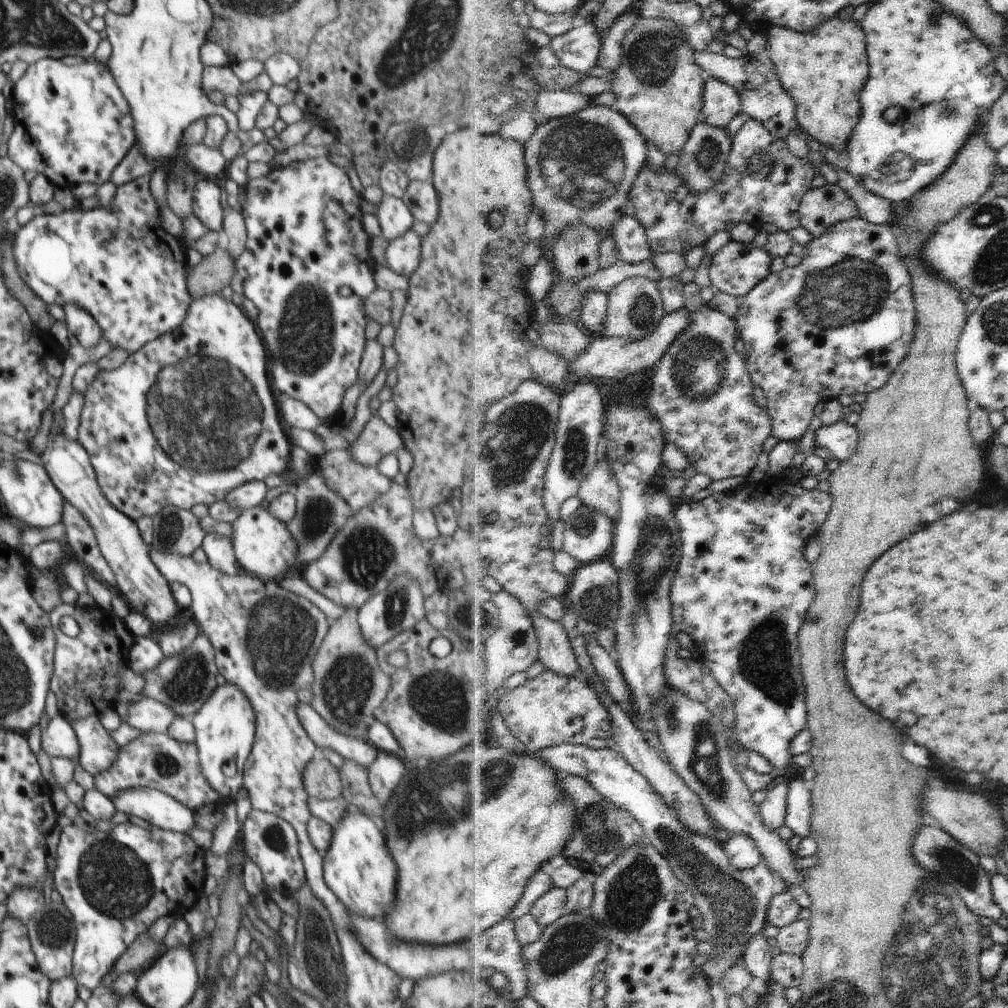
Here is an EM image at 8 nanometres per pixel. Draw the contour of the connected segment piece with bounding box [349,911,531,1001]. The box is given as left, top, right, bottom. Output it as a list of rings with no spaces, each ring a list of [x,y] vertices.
[[[351,914],[351,925],[357,934],[358,940],[366,950],[380,962],[386,963],[401,979],[410,978],[416,982],[430,975],[449,973],[452,971],[469,970],[473,973],[503,972],[510,979],[512,998],[517,1001],[530,996],[529,970],[523,957],[524,945],[517,933],[517,921],[509,918],[494,925],[488,932],[474,934],[465,941],[460,941],[448,946],[430,946],[430,944],[414,944],[396,940],[396,936],[386,928],[384,922],[374,922]]]

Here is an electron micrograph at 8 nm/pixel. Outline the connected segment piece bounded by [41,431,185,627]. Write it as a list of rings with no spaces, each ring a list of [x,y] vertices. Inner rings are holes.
[[[62,431],[61,435],[54,440],[51,440],[49,435],[47,450],[41,459],[43,467],[60,494],[90,523],[102,556],[115,574],[117,588],[121,590],[120,596],[132,604],[136,613],[142,614],[152,623],[170,627],[168,620],[172,620],[175,616],[182,616],[185,609],[176,602],[170,588],[171,582],[164,578],[152,562],[149,553],[150,546],[142,538],[136,521],[114,508],[114,505],[110,504],[102,494],[86,449],[78,441],[66,437]]]

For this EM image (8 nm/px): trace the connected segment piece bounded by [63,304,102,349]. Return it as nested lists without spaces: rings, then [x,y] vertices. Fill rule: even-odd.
[[[67,304],[63,309],[66,313],[69,332],[76,335],[84,348],[96,346],[102,337],[102,332],[94,317],[83,308],[73,304]]]

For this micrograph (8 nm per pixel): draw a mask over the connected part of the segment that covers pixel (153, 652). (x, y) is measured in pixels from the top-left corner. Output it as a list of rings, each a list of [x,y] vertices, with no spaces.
[[[150,637],[132,638],[132,646],[128,648],[127,668],[135,674],[143,674],[154,670],[163,660],[165,654],[160,645]]]

